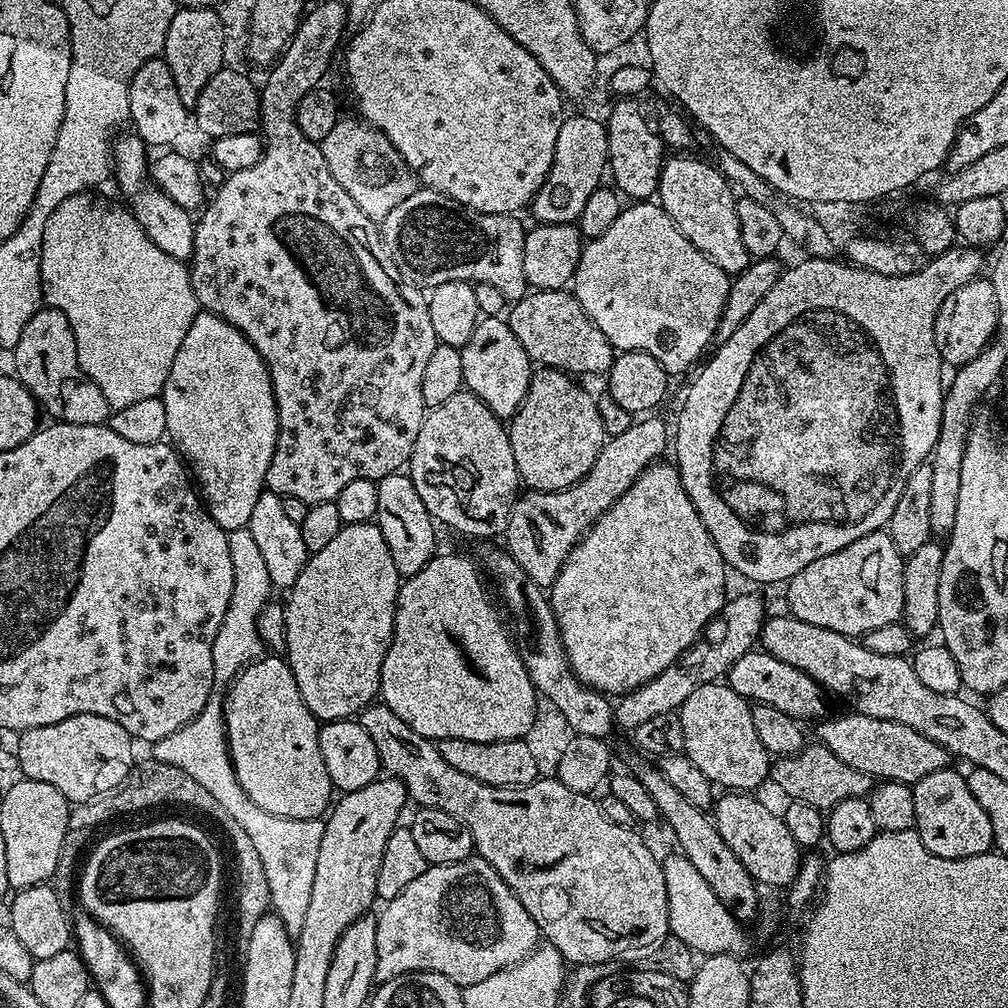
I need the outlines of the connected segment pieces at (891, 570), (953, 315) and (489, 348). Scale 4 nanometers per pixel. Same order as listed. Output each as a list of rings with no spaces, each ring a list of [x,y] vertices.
[[[887,531],[871,532],[850,546],[842,546],[842,550],[834,550],[834,554],[826,554],[826,558],[818,558],[818,562],[810,562],[792,579],[787,581],[788,608],[793,617],[810,626],[818,626],[826,630],[834,630],[849,638],[863,638],[868,633],[882,626],[897,623],[904,615],[904,599],[902,598],[902,574],[905,557],[894,546]]]
[[[977,278],[958,286],[936,315],[934,322],[934,342],[940,351],[941,361],[945,365],[959,366],[970,362],[992,342],[996,332],[996,299],[992,293],[992,282],[988,278]]]
[[[498,316],[483,317],[474,326],[470,342],[466,342],[460,353],[464,388],[482,398],[482,402],[486,402],[486,406],[490,406],[490,410],[496,416],[501,418],[515,416],[522,406],[522,398],[526,398],[534,365],[526,350],[522,350],[522,342],[514,338],[514,330],[510,330],[507,319]]]

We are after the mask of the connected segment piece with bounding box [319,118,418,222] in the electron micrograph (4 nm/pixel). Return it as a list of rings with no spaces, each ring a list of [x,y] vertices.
[[[342,118],[334,126],[334,130],[330,130],[330,134],[326,134],[326,138],[319,141],[319,145],[326,158],[326,166],[330,166],[330,174],[338,178],[342,190],[346,190],[346,194],[350,194],[350,198],[358,202],[358,210],[362,210],[362,214],[366,214],[371,220],[383,221],[384,216],[390,214],[394,206],[398,206],[398,202],[410,198],[410,194],[414,194],[417,190],[418,177],[412,167],[402,158],[402,154],[398,154],[394,142],[390,142],[386,134],[382,134],[370,124],[356,118],[353,120]]]

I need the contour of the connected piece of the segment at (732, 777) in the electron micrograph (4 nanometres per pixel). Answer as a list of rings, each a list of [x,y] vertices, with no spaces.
[[[700,682],[695,685],[690,694],[690,698],[686,698],[686,702],[678,709],[678,715],[682,724],[682,735],[685,739],[683,755],[690,758],[690,762],[694,762],[694,766],[698,766],[698,770],[702,770],[702,774],[706,774],[706,778],[711,780],[713,785],[719,786],[724,790],[756,790],[763,780],[767,781],[770,776],[770,754],[766,750],[766,746],[762,746],[761,740],[758,738],[758,733],[754,730],[754,718],[752,717],[752,708],[749,701],[740,697],[732,688],[728,687],[724,682]]]

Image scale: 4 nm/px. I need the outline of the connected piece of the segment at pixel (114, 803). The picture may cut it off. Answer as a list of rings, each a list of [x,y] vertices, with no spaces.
[[[147,758],[141,762],[133,763],[128,776],[113,790],[106,792],[103,796],[95,796],[81,804],[71,805],[68,814],[69,829],[99,829],[99,824],[107,822],[111,816],[119,812],[140,812],[143,808],[156,808],[159,804],[189,804],[192,808],[201,808],[202,811],[213,811],[216,808],[214,798],[210,798],[210,790],[199,782],[194,782],[186,770],[178,766],[170,766],[166,762],[155,758]]]

